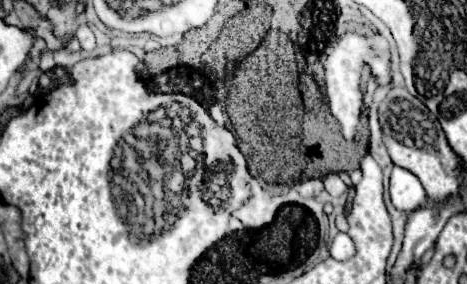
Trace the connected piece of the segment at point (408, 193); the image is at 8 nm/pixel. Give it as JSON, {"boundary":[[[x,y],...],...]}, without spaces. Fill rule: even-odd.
{"boundary":[[[393,166],[391,172],[391,202],[397,210],[413,212],[415,208],[427,206],[427,194],[415,174],[405,168]]]}

